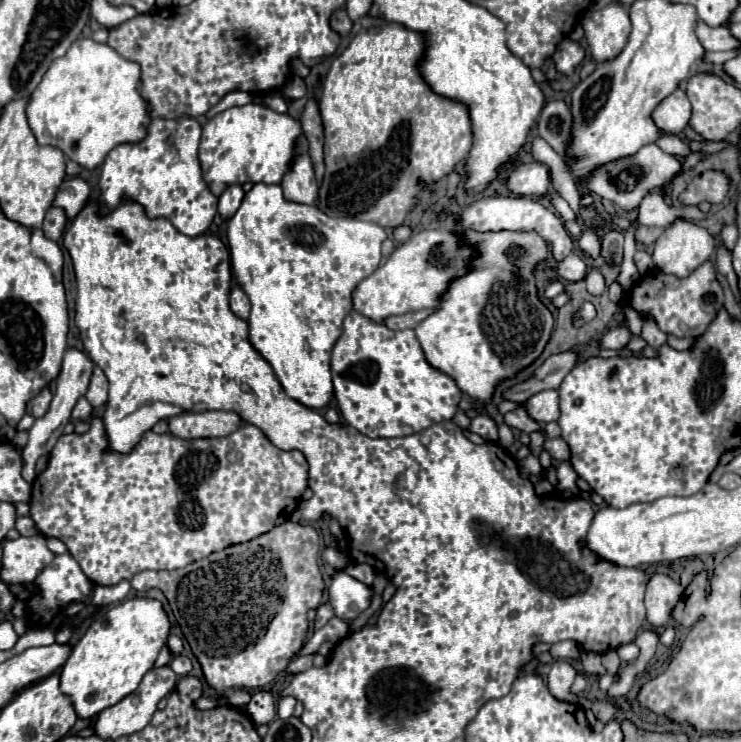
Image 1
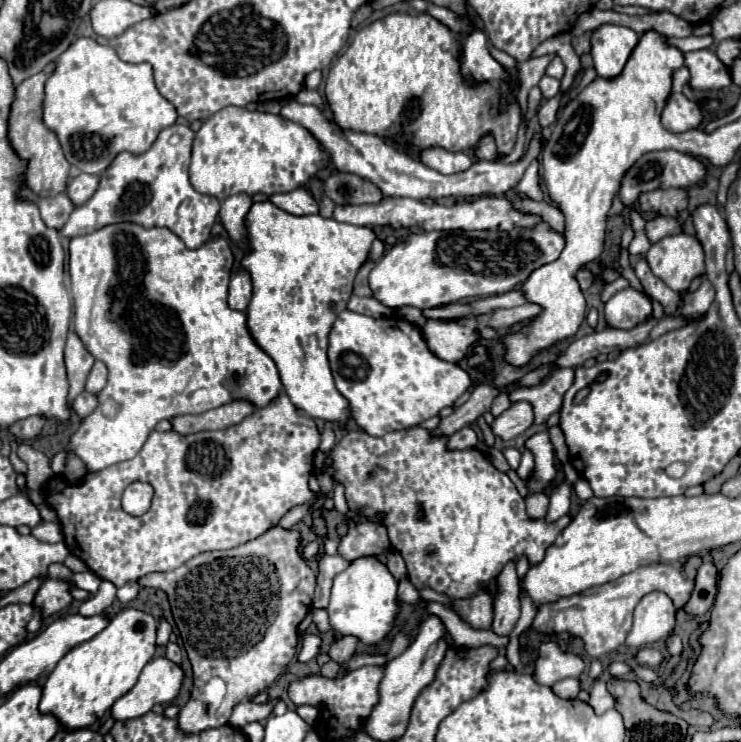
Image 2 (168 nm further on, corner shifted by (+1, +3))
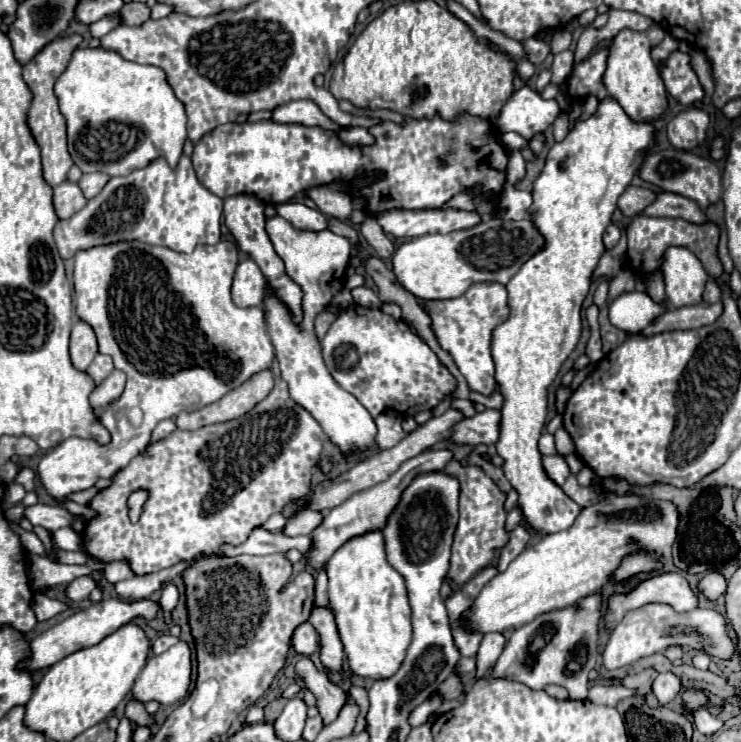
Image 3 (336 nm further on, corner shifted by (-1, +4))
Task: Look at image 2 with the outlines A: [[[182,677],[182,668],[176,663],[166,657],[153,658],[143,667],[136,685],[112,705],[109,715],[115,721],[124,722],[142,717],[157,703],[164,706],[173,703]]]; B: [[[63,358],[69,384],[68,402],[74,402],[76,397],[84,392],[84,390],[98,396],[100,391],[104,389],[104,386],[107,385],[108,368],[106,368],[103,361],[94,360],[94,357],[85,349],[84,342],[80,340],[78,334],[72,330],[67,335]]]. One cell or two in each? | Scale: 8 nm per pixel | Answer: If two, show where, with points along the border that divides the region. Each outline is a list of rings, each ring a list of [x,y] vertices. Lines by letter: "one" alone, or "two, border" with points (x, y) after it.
A: one
B: two, border (95, 360), (87, 374), (85, 389)

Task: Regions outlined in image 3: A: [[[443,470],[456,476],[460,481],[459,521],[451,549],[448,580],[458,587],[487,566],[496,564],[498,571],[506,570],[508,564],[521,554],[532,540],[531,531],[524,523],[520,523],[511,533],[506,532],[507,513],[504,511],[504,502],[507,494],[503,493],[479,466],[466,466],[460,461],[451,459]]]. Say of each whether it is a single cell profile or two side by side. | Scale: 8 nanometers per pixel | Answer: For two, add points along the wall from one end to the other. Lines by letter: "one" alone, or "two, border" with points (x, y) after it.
A: two, border (510, 533), (507, 541), (497, 553), (496, 563)

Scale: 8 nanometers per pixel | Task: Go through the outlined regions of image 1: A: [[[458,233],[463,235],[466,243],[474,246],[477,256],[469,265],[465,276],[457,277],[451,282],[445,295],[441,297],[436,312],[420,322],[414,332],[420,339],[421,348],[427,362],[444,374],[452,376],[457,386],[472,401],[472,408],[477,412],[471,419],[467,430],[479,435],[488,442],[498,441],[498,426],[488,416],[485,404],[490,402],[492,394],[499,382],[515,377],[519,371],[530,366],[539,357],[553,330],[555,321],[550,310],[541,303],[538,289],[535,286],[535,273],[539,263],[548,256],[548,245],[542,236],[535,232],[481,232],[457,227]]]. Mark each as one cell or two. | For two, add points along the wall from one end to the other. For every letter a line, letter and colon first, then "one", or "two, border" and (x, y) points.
A: one

